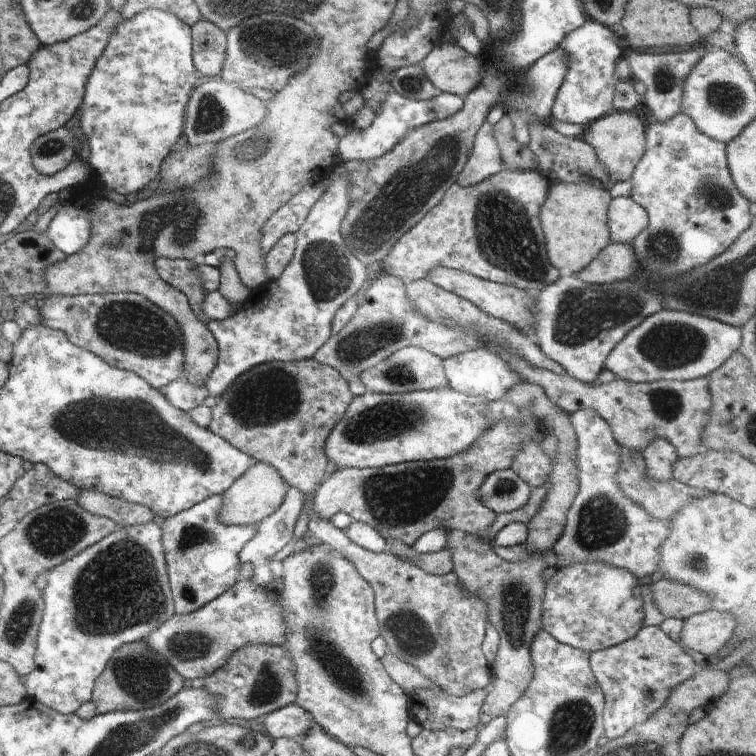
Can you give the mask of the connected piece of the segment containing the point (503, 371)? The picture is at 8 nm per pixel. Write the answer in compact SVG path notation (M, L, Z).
M476 349L448 357L443 361L443 369L451 389L483 398L485 401L502 399L507 388L521 379L501 358L484 349Z

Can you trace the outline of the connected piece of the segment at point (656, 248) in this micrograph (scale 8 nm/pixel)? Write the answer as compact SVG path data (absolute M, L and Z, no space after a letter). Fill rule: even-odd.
M680 111L666 122L656 121L645 128L645 137L645 153L628 180L631 182L629 196L646 211L649 222L647 228L630 243L638 256L637 268L641 269L637 272L638 276L603 285L591 285L576 276L562 276L554 284L531 294L537 298L537 321L533 334L540 350L562 366L571 377L587 385L592 385L598 378L612 349L634 327L638 327L648 315L664 310L662 297L649 295L663 291L664 284L675 279L676 275L701 267L711 258L722 254L750 226L753 217L750 214L750 202L740 194L732 180L725 144L700 132L687 114ZM688 230L696 230L700 238L710 238L710 250L708 242L702 242L698 246L706 246L704 252L686 252Z

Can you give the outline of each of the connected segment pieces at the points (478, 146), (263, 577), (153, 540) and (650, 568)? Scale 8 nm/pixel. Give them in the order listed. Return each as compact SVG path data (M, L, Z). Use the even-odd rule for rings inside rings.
M486 120L478 129L470 156L456 183L463 187L474 186L506 168L492 125Z
M289 486L286 498L282 501L278 511L264 517L257 525L257 533L242 547L239 559L242 563L254 564L252 580L261 587L266 587L276 577L272 573L272 560L281 557L290 545L295 542L297 532L301 528L300 520L303 520L305 510L305 494L298 487Z
M154 521L118 526L102 540L61 562L44 575L48 584L42 591L45 607L37 634L35 667L26 675L25 683L28 696L37 704L63 715L74 714L80 706L91 700L96 679L116 650L125 644L146 639L162 622L165 623L176 613L162 537L163 530Z
M593 410L576 411L571 421L579 442L577 465L579 468L579 491L567 512L565 529L553 546L556 566L563 567L579 562L600 561L610 566L627 570L636 578L652 576L659 568L659 546L668 536L667 522L650 516L644 508L628 498L619 487L618 471L621 468L623 447L613 437L610 425Z

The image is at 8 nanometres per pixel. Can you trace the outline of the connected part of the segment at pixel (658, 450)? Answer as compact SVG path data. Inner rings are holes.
M654 439L641 453L650 478L659 483L674 480L673 470L680 459L675 446L664 439Z

